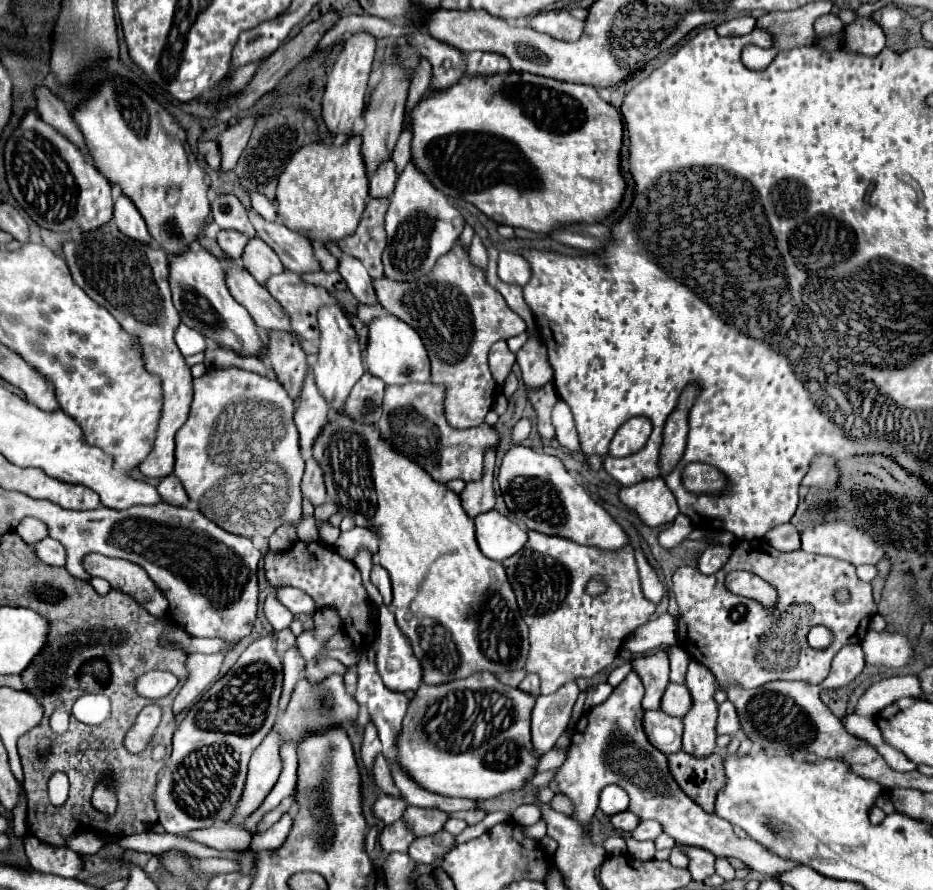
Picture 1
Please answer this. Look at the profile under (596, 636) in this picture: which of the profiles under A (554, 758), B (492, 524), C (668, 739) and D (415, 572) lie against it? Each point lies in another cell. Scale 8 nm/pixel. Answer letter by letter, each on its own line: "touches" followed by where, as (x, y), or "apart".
A: apart
B: touches (520, 548)
C: apart
D: touches (518, 611)

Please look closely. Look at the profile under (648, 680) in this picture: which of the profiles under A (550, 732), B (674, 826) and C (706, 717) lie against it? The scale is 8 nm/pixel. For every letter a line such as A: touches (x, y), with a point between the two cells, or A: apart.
A: apart
B: touches (643, 688)
C: apart

